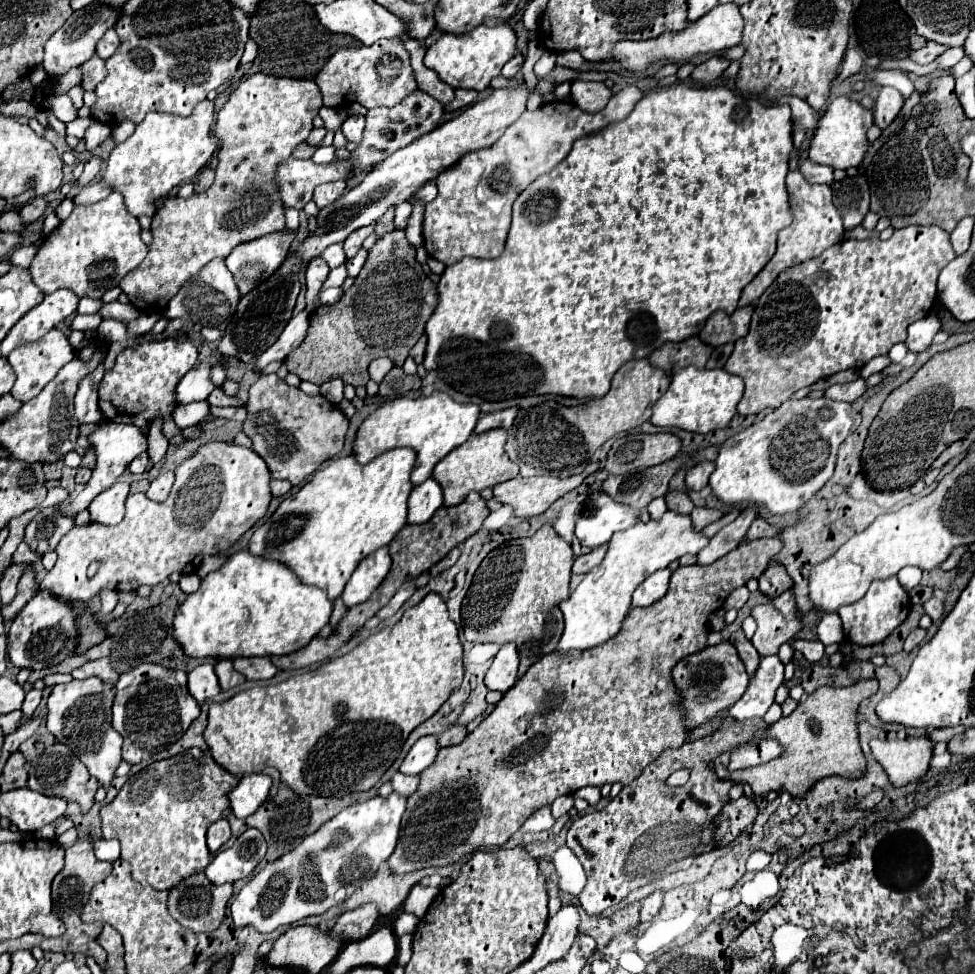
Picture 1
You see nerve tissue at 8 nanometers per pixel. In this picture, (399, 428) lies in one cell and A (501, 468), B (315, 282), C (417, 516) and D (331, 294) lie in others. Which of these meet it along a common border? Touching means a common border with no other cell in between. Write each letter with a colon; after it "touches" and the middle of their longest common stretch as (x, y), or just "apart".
A: touches (449, 452)
B: apart
C: touches (423, 482)
D: apart

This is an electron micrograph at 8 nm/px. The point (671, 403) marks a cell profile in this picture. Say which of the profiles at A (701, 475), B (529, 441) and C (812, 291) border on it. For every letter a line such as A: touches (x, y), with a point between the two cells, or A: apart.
A: apart
B: touches (670, 383)
C: touches (743, 386)

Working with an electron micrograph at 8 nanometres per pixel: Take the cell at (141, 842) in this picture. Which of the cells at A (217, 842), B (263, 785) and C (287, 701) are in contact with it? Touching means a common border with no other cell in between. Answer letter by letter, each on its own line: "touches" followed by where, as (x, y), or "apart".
A: touches (206, 833)
B: touches (230, 791)
C: touches (222, 766)

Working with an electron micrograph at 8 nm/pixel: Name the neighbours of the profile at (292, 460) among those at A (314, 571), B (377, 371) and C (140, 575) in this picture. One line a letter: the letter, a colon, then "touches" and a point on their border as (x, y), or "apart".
A: touches (322, 466)
B: apart
C: touches (262, 460)

